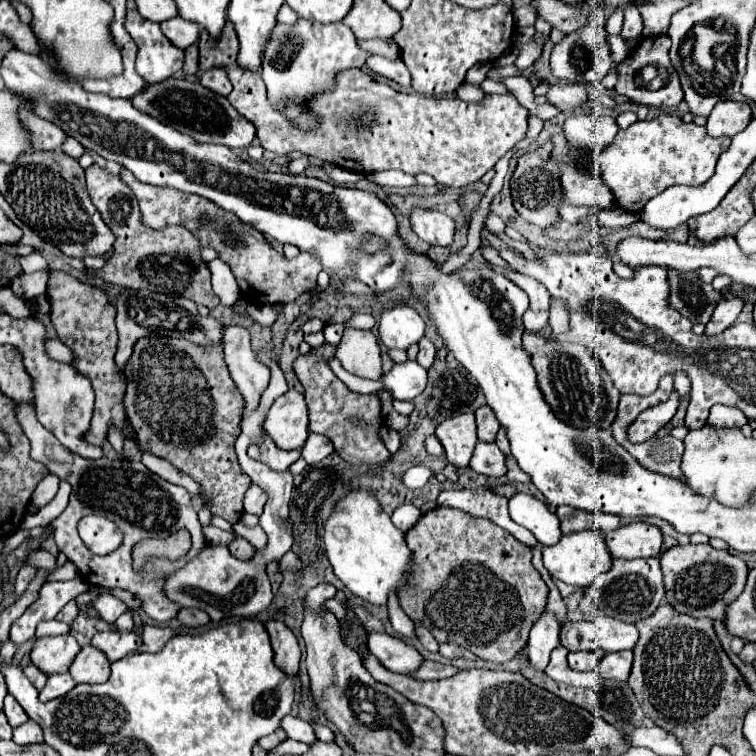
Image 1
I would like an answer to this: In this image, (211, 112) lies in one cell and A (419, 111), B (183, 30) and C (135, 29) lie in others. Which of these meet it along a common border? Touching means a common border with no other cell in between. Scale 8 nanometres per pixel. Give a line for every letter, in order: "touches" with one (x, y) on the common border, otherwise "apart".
A: touches (242, 115)
B: apart
C: touches (159, 81)

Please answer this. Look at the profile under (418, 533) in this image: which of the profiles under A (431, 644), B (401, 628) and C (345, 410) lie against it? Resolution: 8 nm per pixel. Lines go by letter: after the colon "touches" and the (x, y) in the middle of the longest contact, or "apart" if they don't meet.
A: touches (428, 631)
B: touches (402, 609)
C: apart

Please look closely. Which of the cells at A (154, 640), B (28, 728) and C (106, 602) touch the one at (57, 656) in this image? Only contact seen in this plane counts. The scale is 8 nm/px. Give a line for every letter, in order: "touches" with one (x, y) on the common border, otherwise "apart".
A: apart
B: apart
C: apart

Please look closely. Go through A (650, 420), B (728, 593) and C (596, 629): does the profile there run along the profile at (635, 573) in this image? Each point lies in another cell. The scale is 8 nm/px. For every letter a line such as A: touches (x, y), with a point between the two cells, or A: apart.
A: apart
B: touches (662, 578)
C: touches (621, 619)

